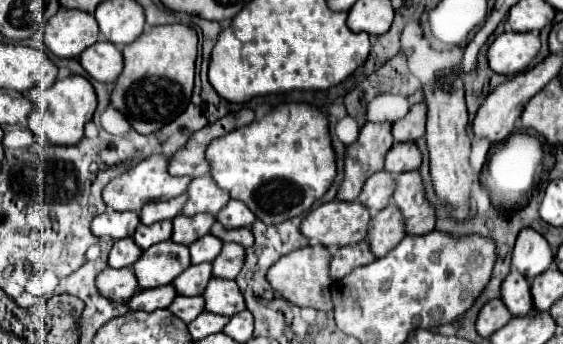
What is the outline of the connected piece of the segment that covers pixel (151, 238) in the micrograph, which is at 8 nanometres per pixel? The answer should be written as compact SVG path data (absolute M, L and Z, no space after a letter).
M160 221L160 223L154 223L154 225L140 225L132 239L140 249L148 249L148 247L160 243L160 241L170 239L170 235L172 235L172 223Z

